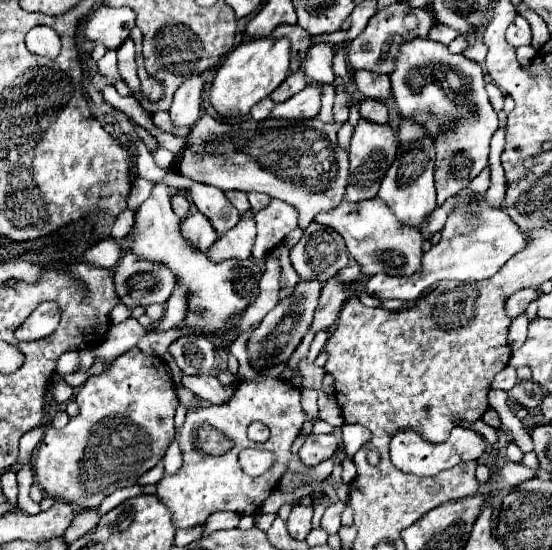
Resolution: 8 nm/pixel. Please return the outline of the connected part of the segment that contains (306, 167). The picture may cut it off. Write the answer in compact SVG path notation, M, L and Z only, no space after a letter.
M201 116L189 136L187 146L183 148L183 158L175 160L175 168L181 176L191 178L195 182L211 184L221 190L245 190L245 192L265 192L273 198L279 198L291 204L299 212L299 228L307 228L315 214L323 210L333 210L345 198L347 176L349 176L349 158L347 150L343 150L337 142L339 124L325 124L319 118L311 120L245 120L245 122L221 122L213 116Z

